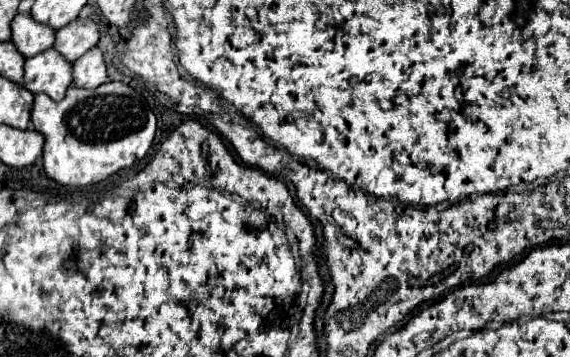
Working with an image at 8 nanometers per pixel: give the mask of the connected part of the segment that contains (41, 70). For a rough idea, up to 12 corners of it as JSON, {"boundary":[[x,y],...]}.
{"boundary":[[56,49],[26,59],[22,85],[62,99],[72,63]]}

